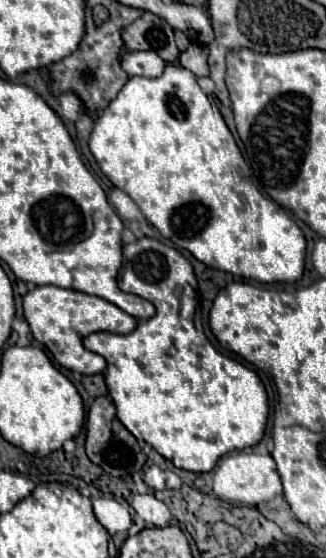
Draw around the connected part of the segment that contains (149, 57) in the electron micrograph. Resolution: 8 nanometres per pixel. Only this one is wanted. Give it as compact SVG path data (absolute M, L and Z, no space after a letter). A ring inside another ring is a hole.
M147 50L147 52L127 52L121 58L121 68L129 76L157 78L159 74L163 74L165 62L153 50Z

